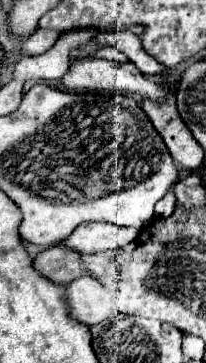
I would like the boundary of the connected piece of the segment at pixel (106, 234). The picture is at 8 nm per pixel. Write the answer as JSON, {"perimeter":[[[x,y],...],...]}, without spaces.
{"perimeter":[[[86,222],[80,224],[68,240],[64,240],[66,246],[74,248],[82,254],[92,254],[98,250],[114,250],[122,248],[138,238],[140,230],[128,228],[128,226],[114,226],[110,222]]]}

